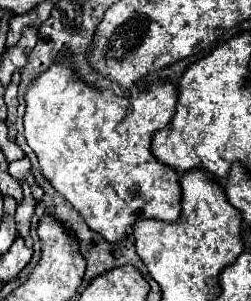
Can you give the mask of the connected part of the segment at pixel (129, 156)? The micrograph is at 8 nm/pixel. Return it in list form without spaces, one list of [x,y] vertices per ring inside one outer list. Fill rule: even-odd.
[[[61,58],[57,62],[51,64],[51,68],[47,68],[45,72],[41,72],[39,76],[35,76],[35,80],[31,82],[29,90],[25,92],[25,116],[23,116],[23,122],[25,122],[25,140],[27,144],[33,148],[33,152],[37,154],[39,158],[39,164],[41,164],[41,172],[43,176],[55,186],[55,190],[59,194],[63,194],[71,204],[73,208],[81,214],[81,218],[85,220],[85,224],[101,234],[107,242],[117,242],[121,240],[123,236],[127,236],[127,228],[135,224],[135,220],[139,218],[157,218],[157,220],[165,220],[165,222],[175,222],[179,218],[179,212],[181,212],[181,186],[179,186],[179,172],[175,172],[175,168],[171,166],[165,166],[161,164],[153,154],[151,154],[151,140],[153,140],[153,132],[163,128],[169,118],[175,114],[175,104],[177,104],[177,90],[175,86],[169,82],[169,80],[161,80],[157,76],[151,76],[149,78],[149,88],[141,88],[141,90],[133,90],[133,104],[129,102],[127,96],[117,96],[117,94],[105,94],[101,92],[99,88],[83,82],[75,72],[73,68],[69,66],[69,60]]]

